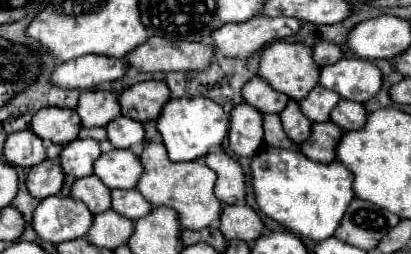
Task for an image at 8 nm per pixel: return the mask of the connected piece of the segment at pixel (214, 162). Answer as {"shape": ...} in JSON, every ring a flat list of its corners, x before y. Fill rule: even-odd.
{"shape":[[222,150,204,158,206,166,218,174,216,196,222,204,246,204,246,176,238,160]]}

